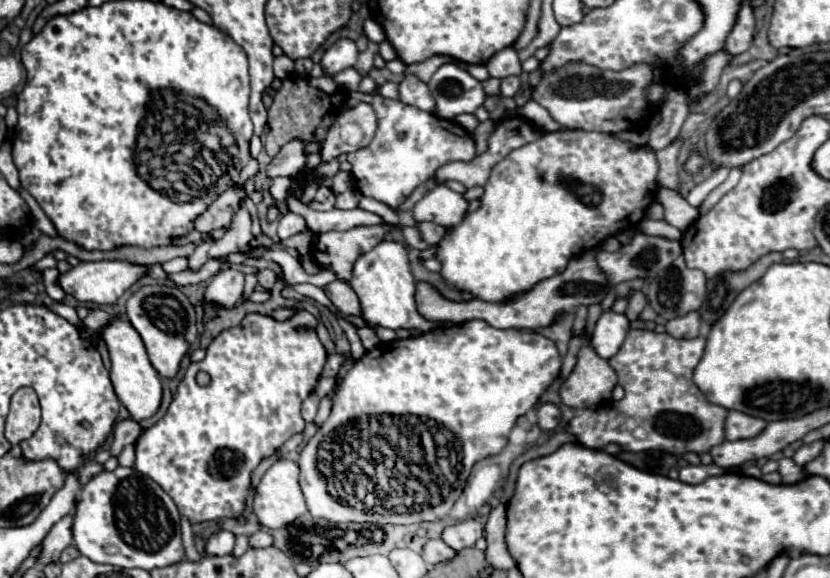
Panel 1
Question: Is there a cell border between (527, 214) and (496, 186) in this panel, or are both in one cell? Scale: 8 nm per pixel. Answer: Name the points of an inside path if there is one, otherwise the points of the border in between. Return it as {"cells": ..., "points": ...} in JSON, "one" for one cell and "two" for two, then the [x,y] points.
{"cells":"one","points":[[499,194]]}

